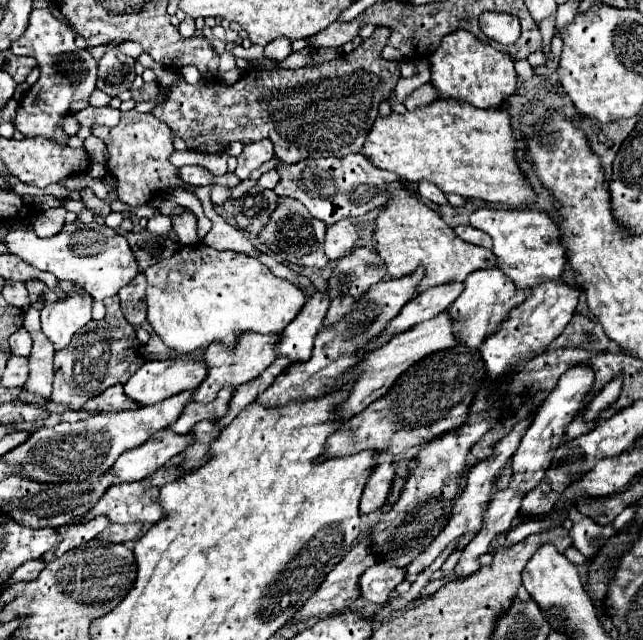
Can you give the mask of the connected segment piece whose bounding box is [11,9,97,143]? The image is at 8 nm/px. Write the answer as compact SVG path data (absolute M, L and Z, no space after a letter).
M33 9L29 15L27 31L13 41L13 53L35 57L41 69L39 81L29 89L17 109L17 117L13 121L15 129L19 129L25 137L49 137L59 143L67 143L67 135L59 127L61 119L69 115L69 103L89 99L97 81L97 61L89 55L87 49L79 49L75 45L75 35L63 21L55 19L49 9Z

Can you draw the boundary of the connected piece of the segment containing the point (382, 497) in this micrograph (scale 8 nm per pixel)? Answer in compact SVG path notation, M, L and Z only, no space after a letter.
M383 453L379 457L381 465L375 467L361 497L361 513L373 513L387 503L387 497L391 493L391 485L395 479L395 461L401 461L401 459L403 455L389 455L389 453Z

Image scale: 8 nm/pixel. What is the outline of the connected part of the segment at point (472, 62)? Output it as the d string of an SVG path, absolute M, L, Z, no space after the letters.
M469 31L449 33L439 49L429 57L431 63L431 85L441 97L471 103L479 109L499 107L517 87L517 73L513 67L513 57L509 53L497 51L489 43L477 39Z

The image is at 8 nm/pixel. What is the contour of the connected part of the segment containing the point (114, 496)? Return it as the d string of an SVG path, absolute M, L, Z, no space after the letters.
M177 455L177 457L173 457L159 473L153 473L153 475L149 475L149 477L145 477L145 479L141 479L141 481L135 481L135 483L121 483L121 485L109 487L109 489L105 491L105 495L97 501L97 505L95 505L81 521L89 521L89 519L93 519L93 517L97 517L97 515L107 515L107 517L111 519L111 523L143 521L143 523L151 523L151 525L153 525L153 523L161 521L161 517L165 517L165 511L157 505L157 493L159 493L161 485L165 485L165 483L169 483L169 481L181 477L181 473L183 473L183 471L179 469L181 461L183 461L183 457Z

